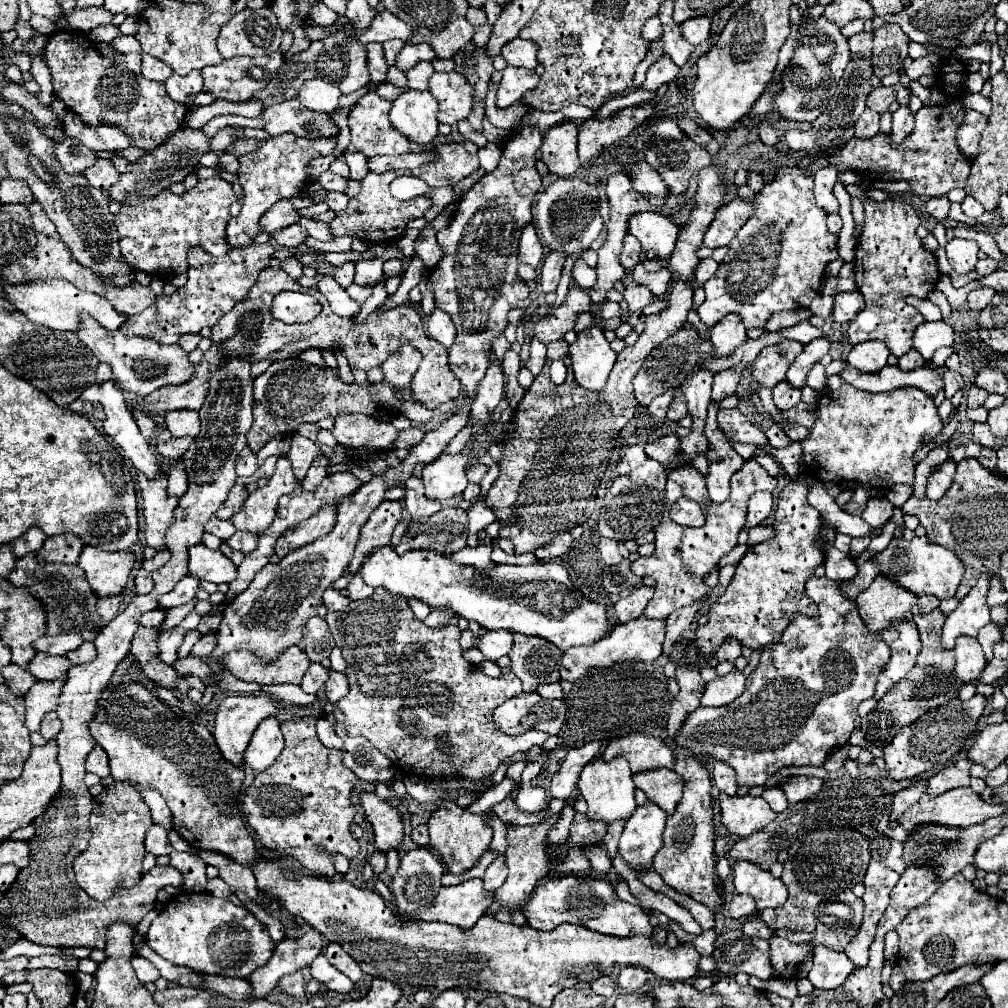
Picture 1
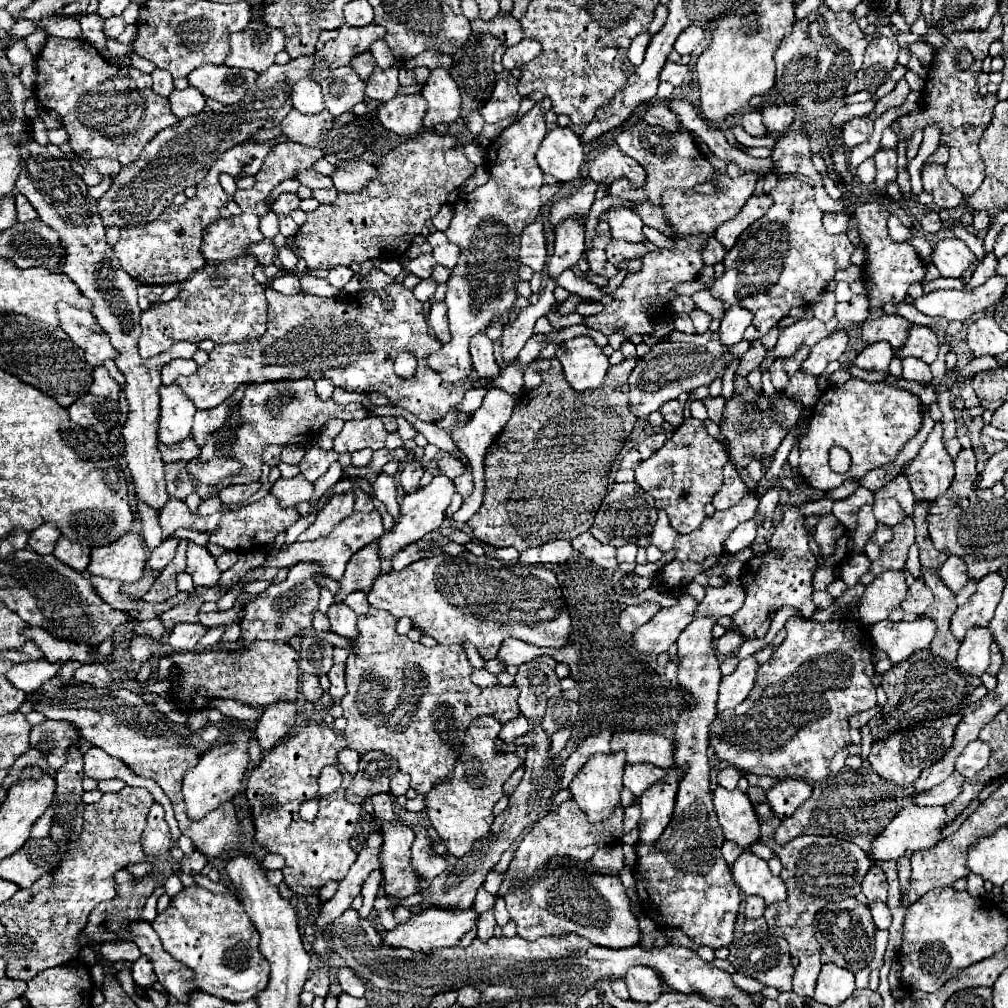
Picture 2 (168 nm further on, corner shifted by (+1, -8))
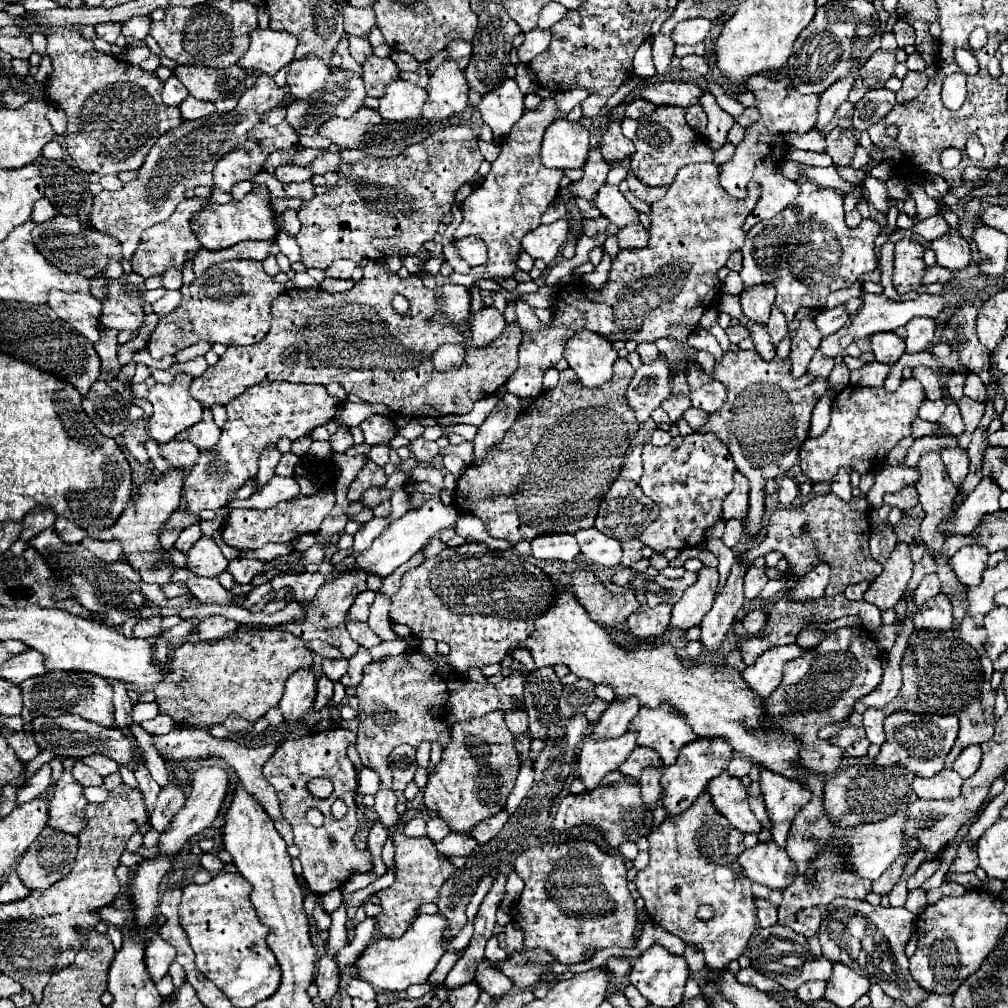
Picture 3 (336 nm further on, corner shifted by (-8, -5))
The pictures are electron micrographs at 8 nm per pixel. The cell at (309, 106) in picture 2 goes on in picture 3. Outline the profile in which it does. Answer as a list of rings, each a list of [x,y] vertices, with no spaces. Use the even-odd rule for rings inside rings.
[[[307,57],[303,61],[293,61],[291,71],[287,75],[287,87],[291,89],[295,99],[307,101],[313,91],[323,89],[329,77],[329,67],[317,57]]]

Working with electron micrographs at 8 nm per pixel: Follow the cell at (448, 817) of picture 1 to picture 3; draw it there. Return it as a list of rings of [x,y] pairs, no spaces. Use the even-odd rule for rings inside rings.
[[[491,711],[479,719],[455,723],[453,741],[443,749],[441,763],[425,787],[425,807],[447,821],[451,831],[471,835],[471,827],[499,813],[515,785],[521,759],[513,747],[513,735],[503,723],[503,711]]]

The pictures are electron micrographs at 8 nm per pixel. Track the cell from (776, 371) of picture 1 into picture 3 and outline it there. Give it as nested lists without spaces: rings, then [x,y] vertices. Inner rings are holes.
[[[811,317],[801,319],[801,325],[797,329],[797,335],[791,339],[791,375],[795,379],[799,379],[801,375],[805,375],[807,365],[813,357],[813,353],[819,349],[821,343],[821,333],[815,329],[815,323]]]

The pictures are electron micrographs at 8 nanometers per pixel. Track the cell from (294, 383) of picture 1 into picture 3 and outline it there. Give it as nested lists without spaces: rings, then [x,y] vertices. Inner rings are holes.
[[[263,381],[247,389],[241,397],[235,397],[225,405],[227,421],[221,429],[219,443],[209,451],[201,451],[197,465],[183,483],[187,511],[199,515],[203,509],[217,511],[225,507],[235,491],[257,475],[257,461],[265,449],[273,447],[281,437],[295,441],[309,435],[315,427],[331,421],[339,405],[341,399],[331,397],[323,385],[299,385],[289,381]]]

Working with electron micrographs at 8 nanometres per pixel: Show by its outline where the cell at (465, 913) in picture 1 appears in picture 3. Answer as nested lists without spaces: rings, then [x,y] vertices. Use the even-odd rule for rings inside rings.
[[[441,913],[435,915],[419,915],[409,925],[403,937],[399,939],[377,939],[373,945],[369,943],[361,957],[357,959],[359,977],[367,983],[387,989],[387,991],[405,991],[409,985],[425,983],[429,973],[435,969],[435,963],[443,957],[453,937],[445,937],[447,919]]]

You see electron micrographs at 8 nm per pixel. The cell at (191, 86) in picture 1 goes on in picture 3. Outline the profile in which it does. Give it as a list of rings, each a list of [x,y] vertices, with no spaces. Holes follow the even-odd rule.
[[[191,95],[183,99],[183,105],[179,105],[179,109],[181,109],[183,119],[201,119],[205,115],[215,113],[215,105],[211,101],[199,101]]]

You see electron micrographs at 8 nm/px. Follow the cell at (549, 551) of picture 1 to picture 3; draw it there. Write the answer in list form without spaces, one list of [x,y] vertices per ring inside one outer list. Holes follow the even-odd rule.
[[[569,533],[535,537],[531,541],[533,557],[542,560],[573,561],[579,555],[579,545]]]

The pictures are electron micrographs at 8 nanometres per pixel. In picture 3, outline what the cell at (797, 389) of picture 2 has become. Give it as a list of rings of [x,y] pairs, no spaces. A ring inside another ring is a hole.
[[[817,351],[817,353],[813,355],[809,367],[807,367],[807,373],[813,375],[813,377],[829,377],[833,365],[835,365],[833,359],[827,359],[827,357],[823,357],[823,355]]]

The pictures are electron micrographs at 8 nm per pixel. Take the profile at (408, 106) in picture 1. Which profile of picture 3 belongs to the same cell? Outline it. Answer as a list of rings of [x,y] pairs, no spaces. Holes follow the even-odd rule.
[[[397,79],[391,85],[387,85],[387,89],[381,97],[379,113],[387,121],[419,119],[425,101],[427,101],[425,89],[421,89],[409,81]]]

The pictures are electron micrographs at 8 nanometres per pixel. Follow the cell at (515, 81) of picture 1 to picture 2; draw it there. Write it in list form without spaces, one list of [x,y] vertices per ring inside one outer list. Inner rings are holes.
[[[514,76],[500,78],[496,82],[496,88],[494,88],[490,100],[480,108],[480,114],[486,122],[496,124],[496,122],[504,120],[506,116],[516,114],[520,108],[520,100],[522,100],[522,96],[518,96],[516,78]]]

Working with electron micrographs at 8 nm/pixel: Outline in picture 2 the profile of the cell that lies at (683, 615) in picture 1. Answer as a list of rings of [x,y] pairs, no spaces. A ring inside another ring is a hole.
[[[705,572],[697,575],[694,581],[704,586],[706,590],[704,600],[696,608],[696,616],[704,616],[706,612],[710,612],[710,616],[732,616],[734,612],[738,612],[742,608],[746,594],[744,594],[742,582],[738,578],[730,580],[722,588],[712,588]]]

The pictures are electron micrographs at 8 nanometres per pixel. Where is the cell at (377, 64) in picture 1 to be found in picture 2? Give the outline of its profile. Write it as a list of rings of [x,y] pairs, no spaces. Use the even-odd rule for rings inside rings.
[[[364,52],[362,56],[354,57],[354,60],[350,62],[350,66],[358,72],[358,76],[362,78],[362,80],[366,80],[366,76],[370,76],[370,72],[374,70],[374,58],[372,58],[372,54],[370,52]]]

